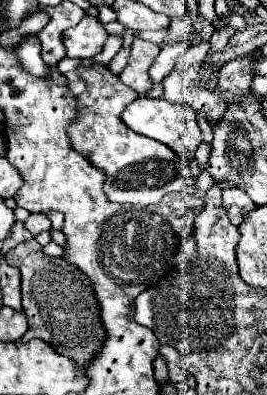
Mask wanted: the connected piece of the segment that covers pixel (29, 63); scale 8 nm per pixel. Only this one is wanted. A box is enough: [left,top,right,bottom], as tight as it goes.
[18,34,46,78]

